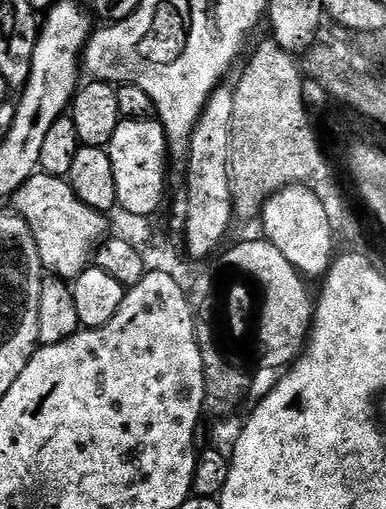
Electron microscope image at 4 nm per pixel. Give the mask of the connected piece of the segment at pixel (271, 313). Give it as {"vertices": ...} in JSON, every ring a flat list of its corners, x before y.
{"vertices":[[267,240,260,242,240,242,237,246,229,245,223,251,228,262,236,262,236,266,244,266,244,270,252,270,260,282,268,290,268,306,264,309,264,330,260,330,260,338,264,342,258,348,260,354,260,366,264,370,283,371,291,367,304,352,312,332,312,320,314,317,314,298,308,295,305,279,274,248,274,244]]}

